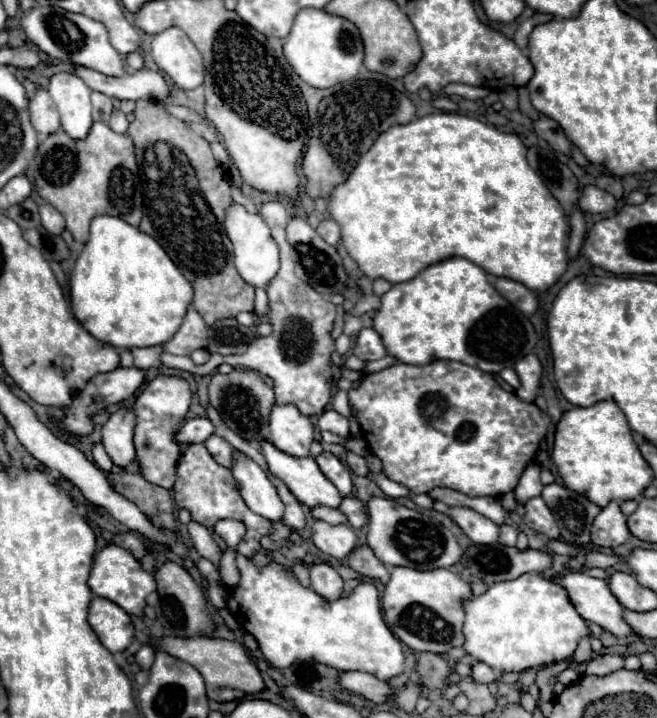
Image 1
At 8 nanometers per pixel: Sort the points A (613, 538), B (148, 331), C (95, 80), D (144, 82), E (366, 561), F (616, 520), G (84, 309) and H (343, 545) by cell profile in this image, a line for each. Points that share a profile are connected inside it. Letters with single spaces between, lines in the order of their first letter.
A F
B G
C D
E
H

